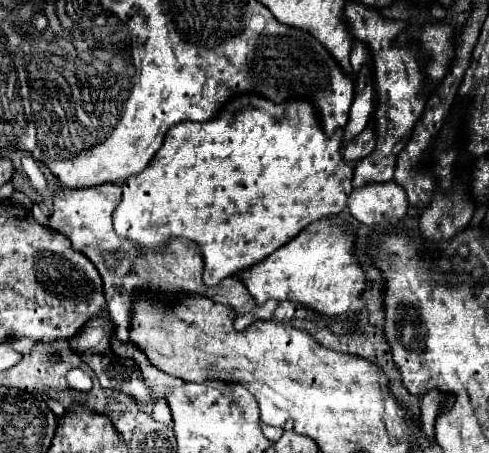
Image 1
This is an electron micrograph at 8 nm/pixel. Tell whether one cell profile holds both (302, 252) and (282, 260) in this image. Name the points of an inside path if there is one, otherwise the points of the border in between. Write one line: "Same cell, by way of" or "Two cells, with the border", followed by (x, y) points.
Same cell, by way of (292, 259)

